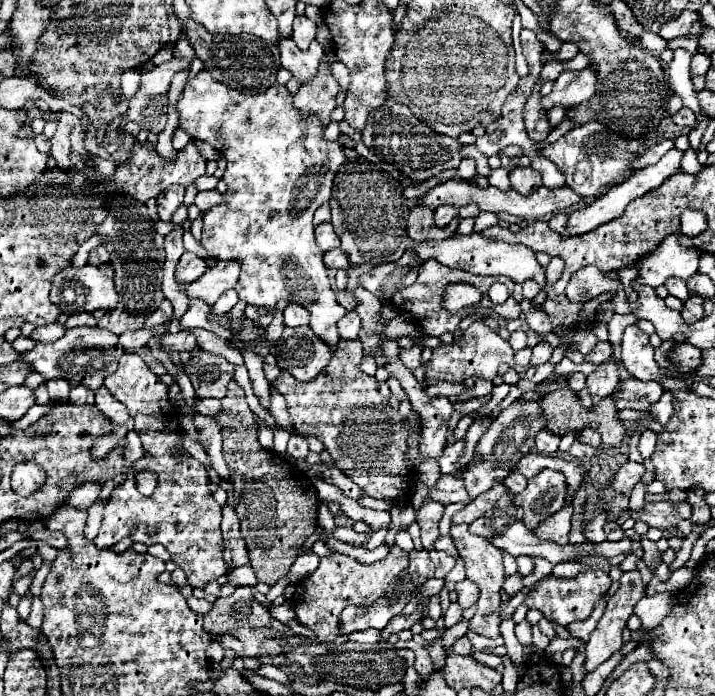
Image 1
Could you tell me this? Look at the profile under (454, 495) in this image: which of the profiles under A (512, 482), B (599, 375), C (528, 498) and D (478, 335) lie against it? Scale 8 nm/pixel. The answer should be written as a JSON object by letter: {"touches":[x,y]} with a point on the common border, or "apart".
{"A":"apart","B":"apart","C":"apart","D":"apart"}

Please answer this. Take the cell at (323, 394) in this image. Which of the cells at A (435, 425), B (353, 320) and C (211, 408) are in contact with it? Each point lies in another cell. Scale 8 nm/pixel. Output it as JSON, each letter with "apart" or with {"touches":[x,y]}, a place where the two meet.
{"A":{"touches":[420,421]},"B":{"touches":[349,339]},"C":"apart"}

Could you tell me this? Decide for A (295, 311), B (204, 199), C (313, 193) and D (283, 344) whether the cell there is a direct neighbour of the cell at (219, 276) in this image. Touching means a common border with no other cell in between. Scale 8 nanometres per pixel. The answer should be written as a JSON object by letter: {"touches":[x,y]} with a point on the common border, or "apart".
{"A":"apart","B":"apart","C":{"touches":[240,268]},"D":"apart"}

